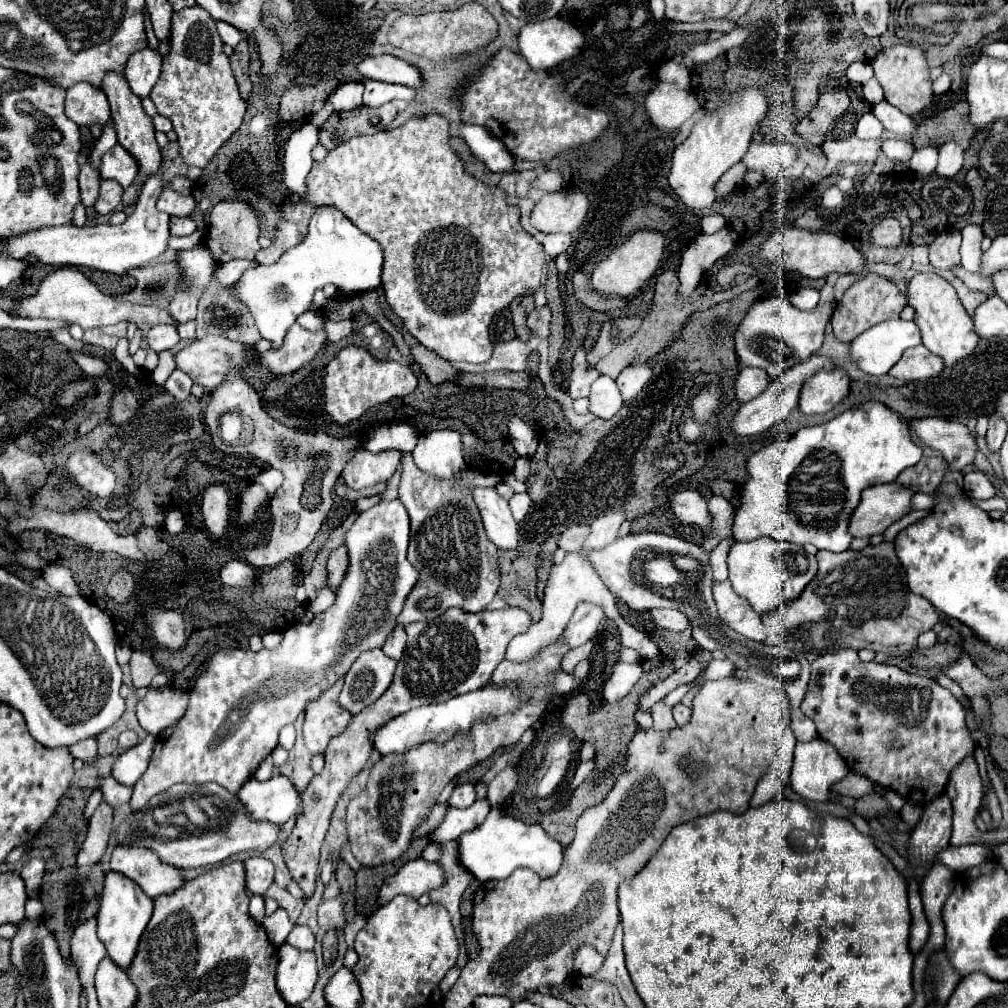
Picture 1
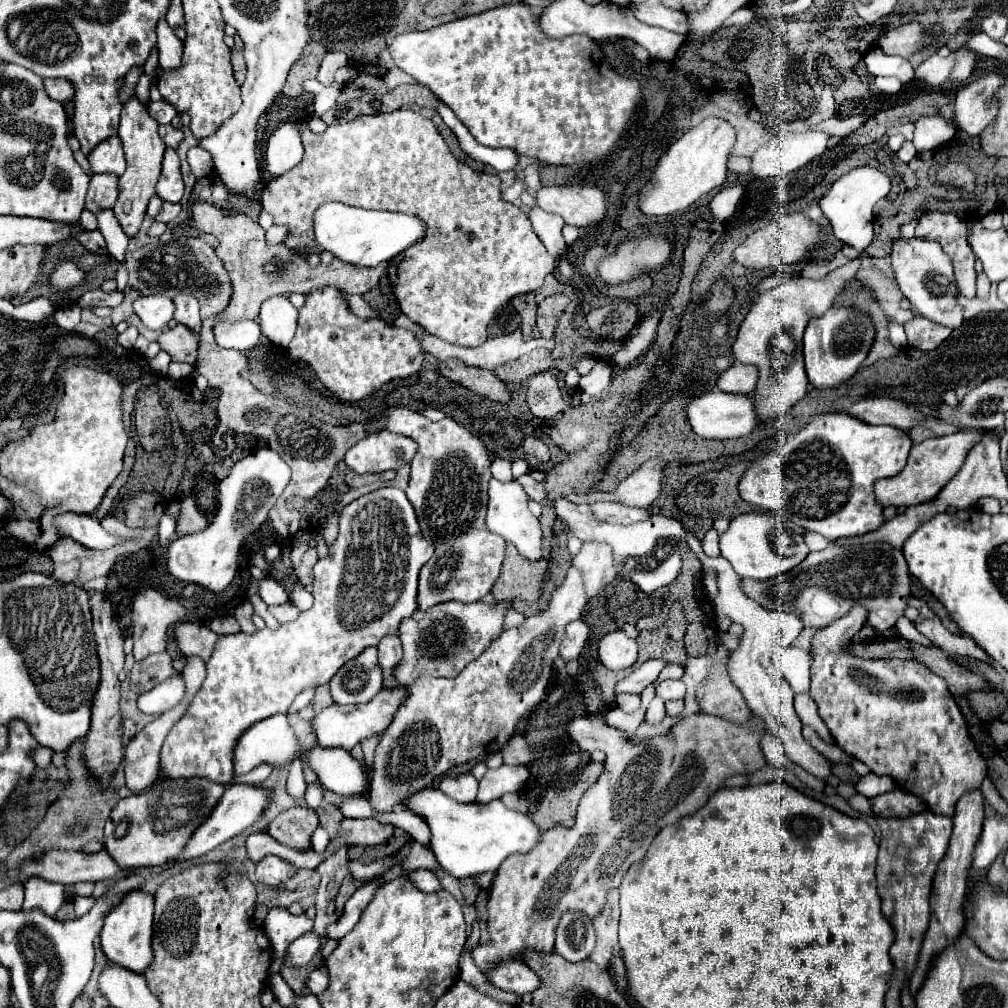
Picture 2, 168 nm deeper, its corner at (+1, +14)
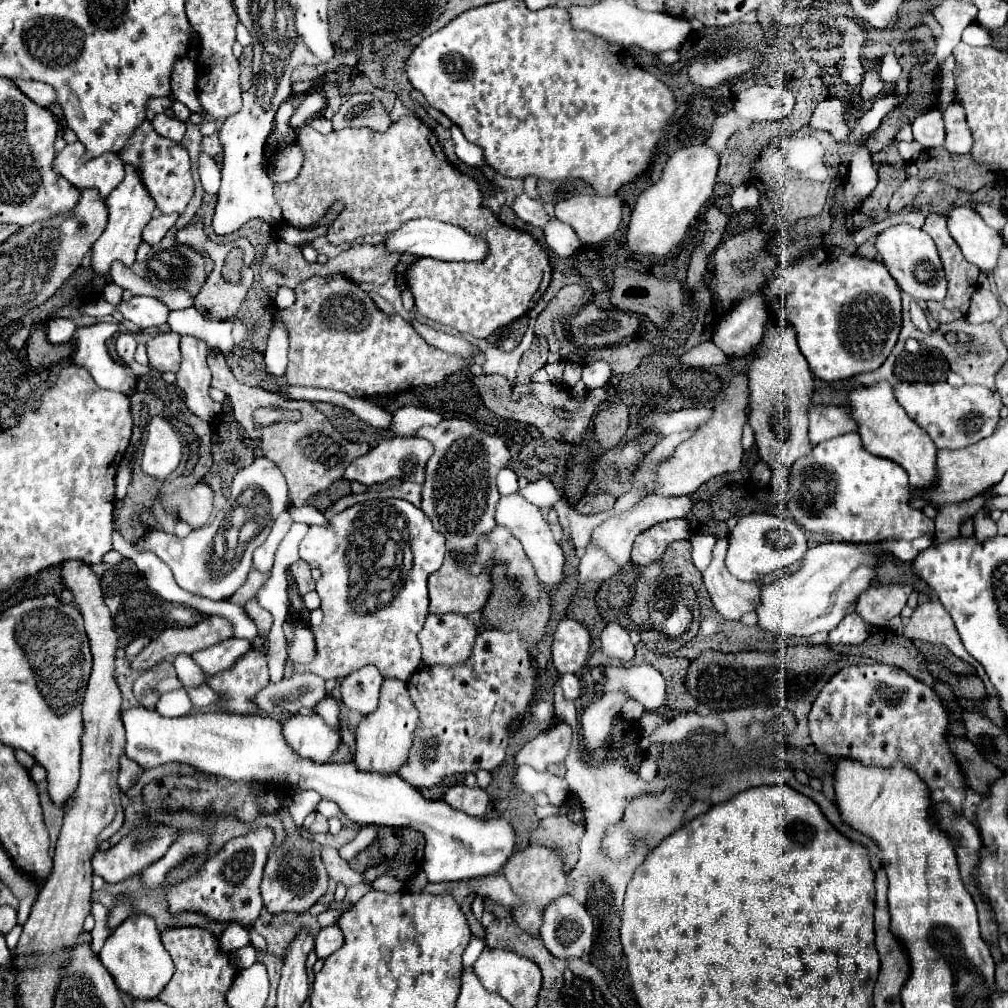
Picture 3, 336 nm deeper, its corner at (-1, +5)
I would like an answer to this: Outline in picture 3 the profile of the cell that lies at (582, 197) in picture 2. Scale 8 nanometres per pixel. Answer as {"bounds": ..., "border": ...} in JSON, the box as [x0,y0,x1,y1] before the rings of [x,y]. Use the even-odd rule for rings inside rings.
{"bounds":[555,195,623,245],"border":[[[575,195],[555,205],[555,217],[571,225],[583,245],[607,241],[621,225],[623,203],[617,195]]]}

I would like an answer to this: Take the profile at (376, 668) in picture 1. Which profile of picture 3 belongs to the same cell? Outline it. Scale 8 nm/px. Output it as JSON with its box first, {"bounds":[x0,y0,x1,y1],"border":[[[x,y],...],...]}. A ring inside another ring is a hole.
{"bounds":[341,667,383,715],"border":[[[363,667],[353,675],[347,675],[341,683],[341,701],[361,715],[369,715],[377,709],[383,677],[377,667]]]}

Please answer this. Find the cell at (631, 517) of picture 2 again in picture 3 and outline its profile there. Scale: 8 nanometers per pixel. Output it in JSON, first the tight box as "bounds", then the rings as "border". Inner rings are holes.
{"bounds":[631,519,691,565],"border":[[[672,519],[659,523],[653,526],[651,531],[645,531],[637,536],[637,541],[634,542],[633,550],[631,551],[631,561],[635,565],[647,565],[647,563],[653,563],[655,559],[659,559],[665,549],[667,549],[669,543],[674,540],[689,539],[691,537],[691,525],[687,519]]]}

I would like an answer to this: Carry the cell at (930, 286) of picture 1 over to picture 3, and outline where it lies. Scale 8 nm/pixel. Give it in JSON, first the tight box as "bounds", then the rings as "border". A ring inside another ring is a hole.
{"bounds":[875,223,947,301],"border":[[[907,223],[887,227],[883,233],[877,235],[875,247],[877,247],[879,255],[883,257],[885,267],[889,269],[889,273],[893,275],[893,279],[897,281],[901,291],[905,291],[907,295],[911,295],[917,301],[929,301],[929,299],[941,301],[945,297],[947,279],[943,273],[943,265],[937,255],[933,239],[923,229],[917,229]]]}

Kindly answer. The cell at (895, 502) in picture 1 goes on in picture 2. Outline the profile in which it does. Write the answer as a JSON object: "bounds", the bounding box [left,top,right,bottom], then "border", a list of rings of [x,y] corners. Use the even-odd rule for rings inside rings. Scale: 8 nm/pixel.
{"bounds":[875,430,981,508],"border":[[[959,430],[957,434],[949,434],[943,438],[931,438],[921,444],[915,444],[909,452],[907,464],[901,470],[901,474],[895,474],[891,478],[883,478],[883,480],[875,482],[877,502],[883,508],[887,508],[887,506],[909,508],[909,506],[923,504],[923,502],[935,498],[939,494],[939,490],[959,472],[963,458],[979,440],[981,440],[981,434],[977,430],[969,430],[969,432]]]}

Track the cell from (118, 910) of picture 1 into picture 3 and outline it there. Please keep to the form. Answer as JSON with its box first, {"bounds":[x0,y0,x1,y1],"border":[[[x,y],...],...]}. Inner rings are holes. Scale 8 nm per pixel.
{"bounds":[99,913,175,1001],"border":[[[141,913],[125,919],[113,931],[113,935],[103,945],[99,959],[105,965],[105,969],[111,973],[117,987],[123,993],[127,993],[131,999],[145,999],[145,1001],[157,999],[175,973],[175,965],[171,961],[171,955],[165,951],[161,943],[161,935],[155,927],[155,921],[149,915]]]}

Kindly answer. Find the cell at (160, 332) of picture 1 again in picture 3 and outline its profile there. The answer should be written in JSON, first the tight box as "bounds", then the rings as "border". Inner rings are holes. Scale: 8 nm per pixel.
{"bounds":[117,297,169,329],"border":[[[131,297],[129,301],[121,301],[117,309],[123,313],[123,317],[143,329],[157,329],[167,321],[169,309],[153,299],[153,297]]]}

